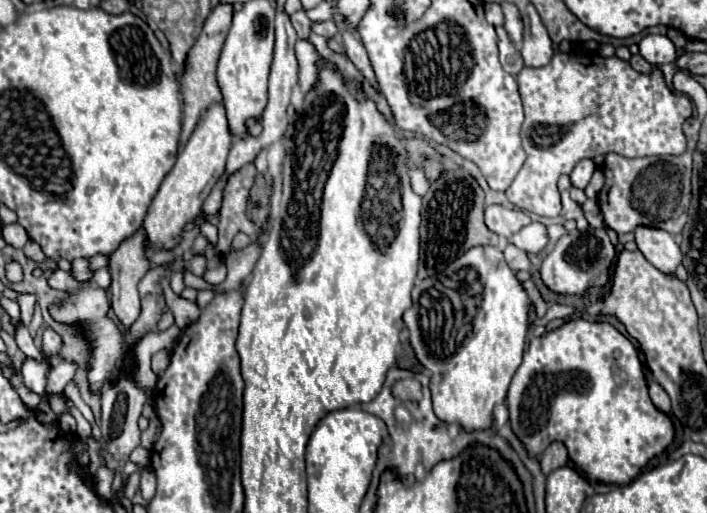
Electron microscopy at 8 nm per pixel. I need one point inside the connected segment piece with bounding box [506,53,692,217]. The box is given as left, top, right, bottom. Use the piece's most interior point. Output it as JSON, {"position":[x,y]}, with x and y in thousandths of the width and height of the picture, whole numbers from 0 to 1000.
{"position":[818,207]}

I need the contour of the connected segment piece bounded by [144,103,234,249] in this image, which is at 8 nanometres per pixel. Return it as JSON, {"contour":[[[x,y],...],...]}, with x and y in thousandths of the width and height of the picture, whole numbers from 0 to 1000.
{"contour":[[[314,201],[297,205],[286,220],[266,279],[252,294],[252,306],[249,306],[243,333],[229,353],[221,384],[215,388],[215,396],[209,404],[209,415],[204,427],[204,446],[209,454],[209,470],[215,481],[226,474],[229,481],[243,485],[255,470],[260,439],[266,431],[277,427],[289,388],[297,380],[300,365],[306,361],[308,345],[314,341],[328,279],[331,279],[331,263],[322,251],[317,205]]]}

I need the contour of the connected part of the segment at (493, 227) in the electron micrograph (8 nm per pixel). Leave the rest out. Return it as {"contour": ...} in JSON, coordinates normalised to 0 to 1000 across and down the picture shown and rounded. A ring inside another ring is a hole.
{"contour":[[[690,400],[685,419],[687,419],[690,446],[710,462],[724,462],[727,454],[733,454],[741,439],[747,439],[752,431],[741,411],[719,407],[710,400]]]}

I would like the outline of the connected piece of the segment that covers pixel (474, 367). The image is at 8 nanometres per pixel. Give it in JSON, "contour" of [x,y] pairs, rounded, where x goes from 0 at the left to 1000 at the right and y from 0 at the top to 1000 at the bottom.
{"contour":[[[676,478],[639,509],[639,517],[628,524],[628,532],[617,532],[617,540],[591,548],[583,567],[583,583],[586,595],[574,606],[571,630],[577,634],[583,653],[594,653],[591,661],[586,661],[586,684],[591,704],[611,723],[608,762],[614,782],[614,805],[625,821],[645,825],[659,840],[693,832],[696,797],[716,774],[724,731],[738,708],[750,602],[750,583],[738,548],[716,517],[713,497],[704,481]]]}

